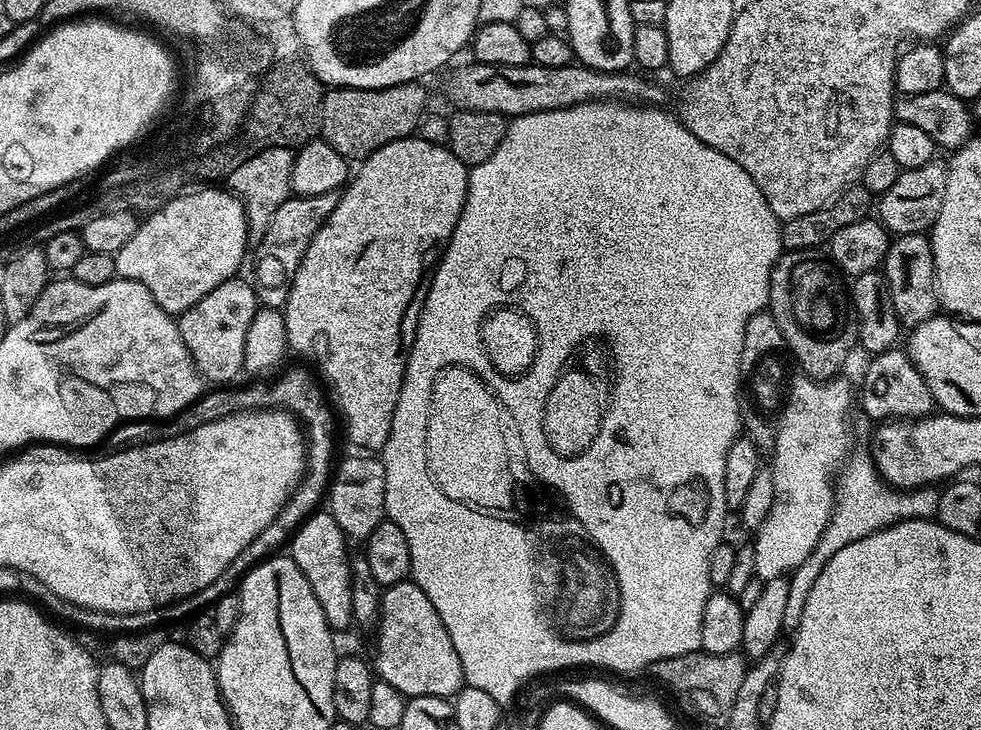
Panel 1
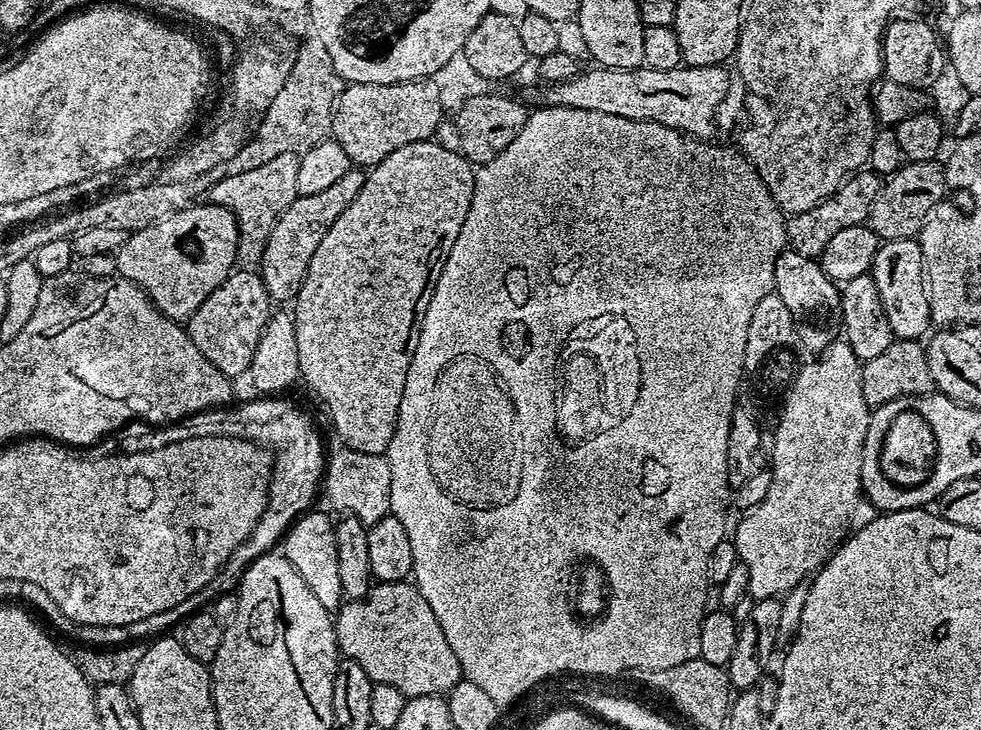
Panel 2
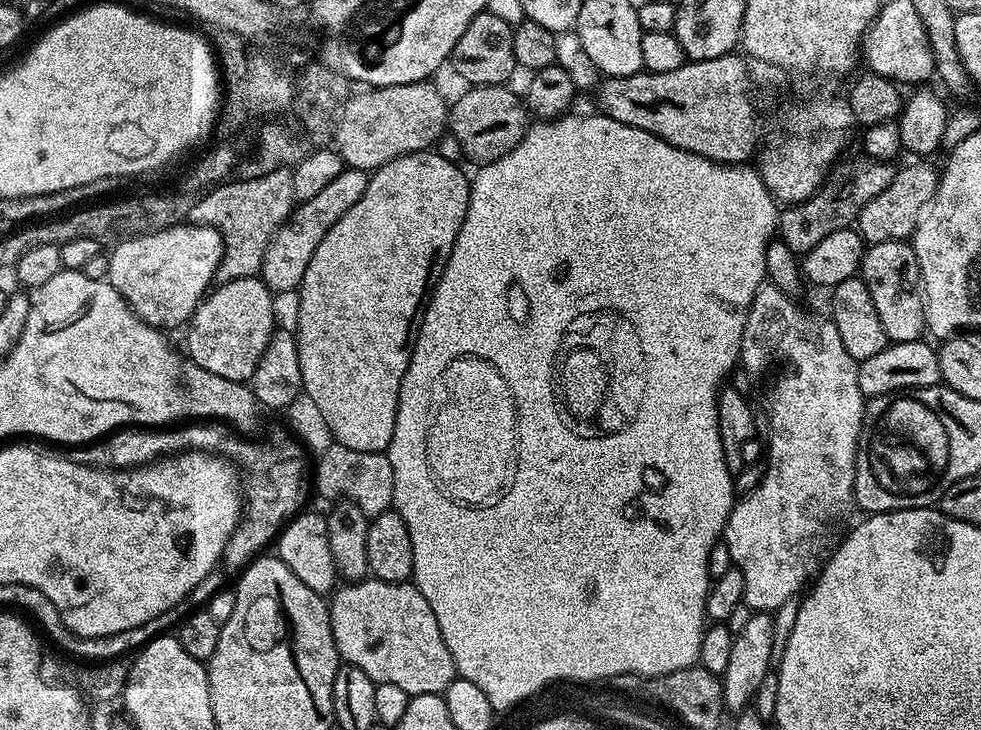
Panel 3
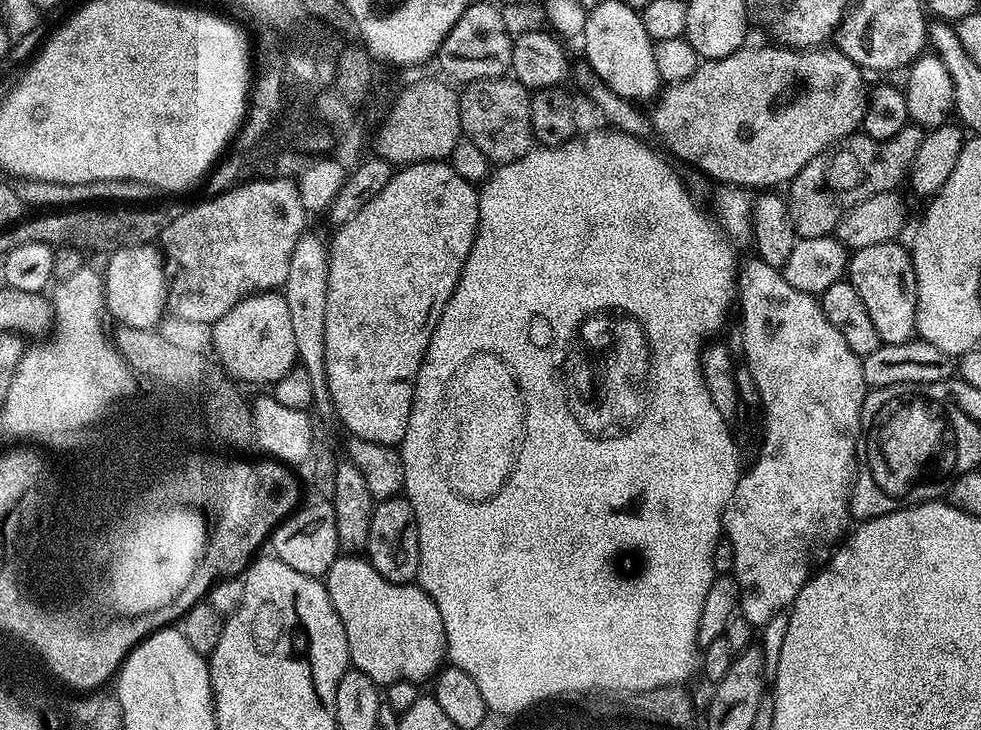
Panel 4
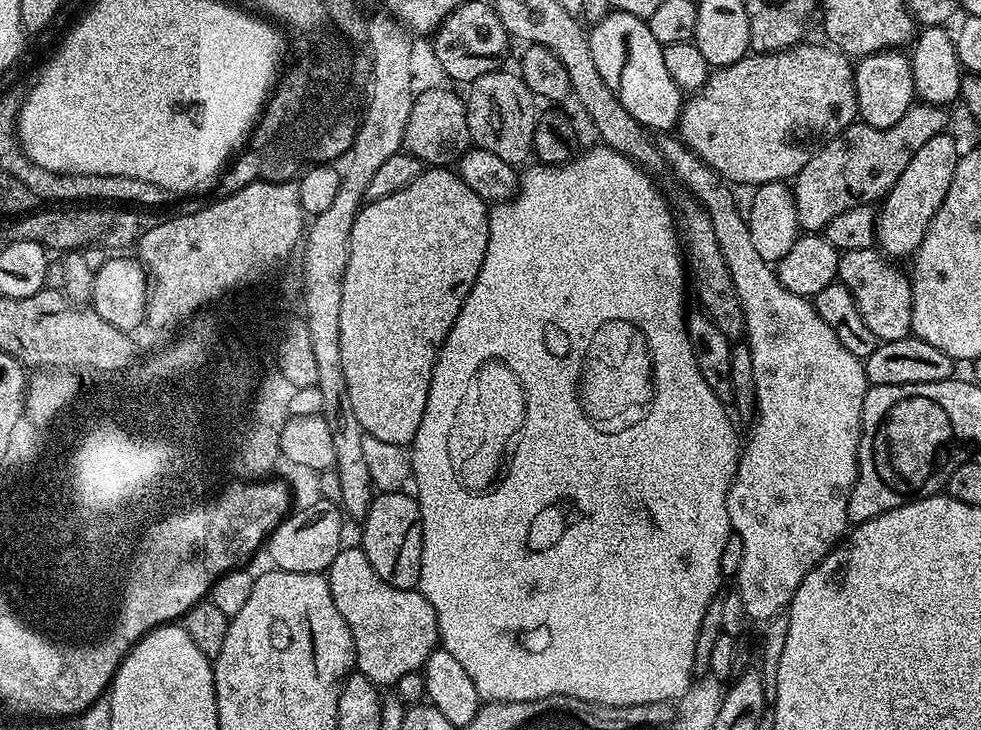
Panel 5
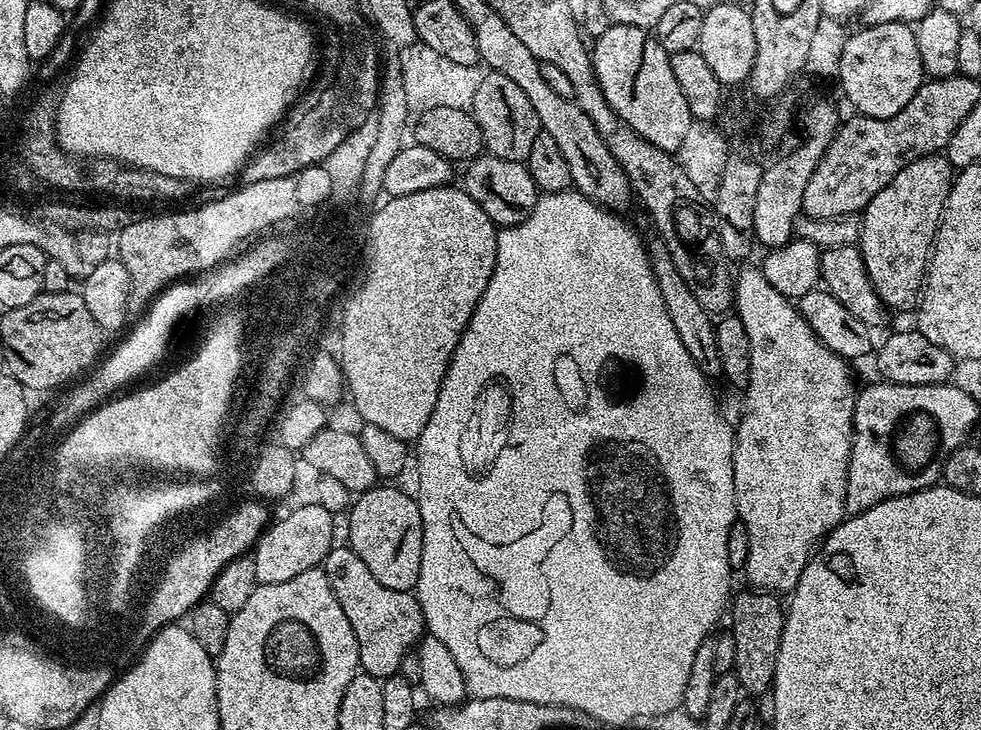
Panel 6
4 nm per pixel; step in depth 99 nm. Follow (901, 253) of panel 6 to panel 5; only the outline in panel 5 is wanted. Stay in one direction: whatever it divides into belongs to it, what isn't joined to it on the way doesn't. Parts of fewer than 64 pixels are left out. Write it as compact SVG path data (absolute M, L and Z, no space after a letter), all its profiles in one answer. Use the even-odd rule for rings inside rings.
M947 131L939 132L934 138L930 138L930 142L925 142L919 148L918 154L910 158L906 170L902 170L898 182L894 182L894 186L879 205L876 244L885 256L912 258L920 249L920 243L934 214L938 214L938 206L942 206L942 198L946 198L946 190L950 190L950 182L954 182L954 170L962 155L961 149L956 149L955 138L948 135Z

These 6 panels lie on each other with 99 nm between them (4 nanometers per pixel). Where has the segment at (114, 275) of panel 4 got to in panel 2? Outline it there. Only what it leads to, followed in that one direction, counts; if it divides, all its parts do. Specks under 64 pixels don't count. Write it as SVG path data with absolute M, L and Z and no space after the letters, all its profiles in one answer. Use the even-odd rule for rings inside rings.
M196 202L148 228L133 231L115 253L118 272L123 279L139 284L163 316L184 322L237 267L239 237L230 209L211 202Z

